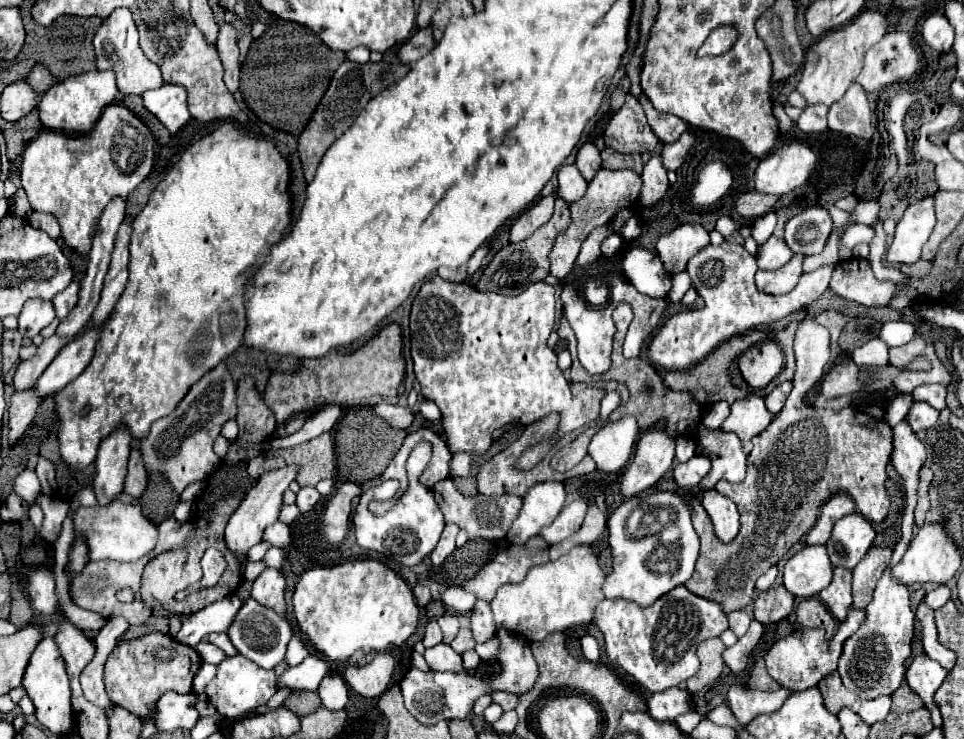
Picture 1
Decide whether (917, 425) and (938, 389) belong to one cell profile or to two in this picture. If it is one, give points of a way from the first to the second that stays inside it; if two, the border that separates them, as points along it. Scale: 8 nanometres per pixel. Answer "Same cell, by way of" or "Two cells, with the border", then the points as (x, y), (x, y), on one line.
Two cells, with the border (913, 402), (927, 402), (930, 406), (932, 406), (932, 408), (935, 408), (939, 411)

